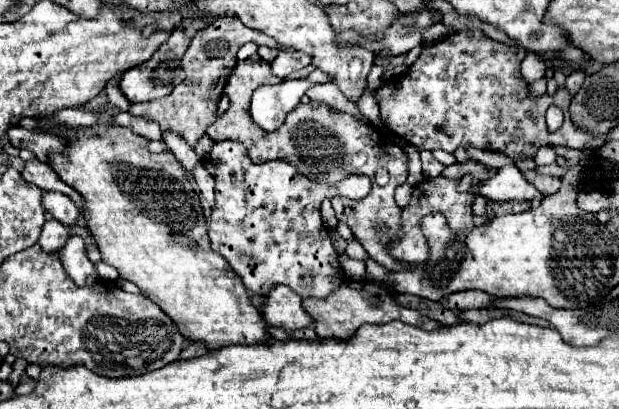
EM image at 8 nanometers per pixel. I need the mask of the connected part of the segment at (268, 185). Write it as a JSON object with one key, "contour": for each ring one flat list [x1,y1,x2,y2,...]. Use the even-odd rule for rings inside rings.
{"contour":[[229,140,217,142,213,146,209,156,205,158,205,168,215,178,215,208,211,212,209,224,211,248,229,262,229,266,241,276,247,290,259,296,267,296,271,288,283,284,301,294,303,298,327,298,345,282,339,254,333,248,327,228,323,226,319,206,329,196,347,196,351,200,365,198,371,192,371,180,367,176,347,176,345,180,335,184,315,182,299,174,289,162,283,160,253,164,245,154,245,148]]}

